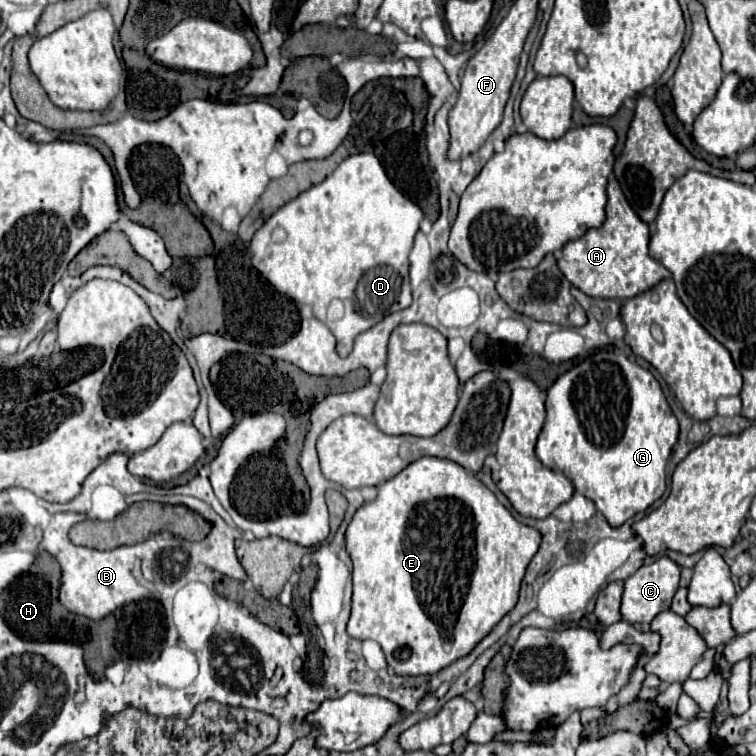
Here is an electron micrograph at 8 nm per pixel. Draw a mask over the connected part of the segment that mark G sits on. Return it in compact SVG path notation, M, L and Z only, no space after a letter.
M597 352L557 378L547 390L545 410L547 418L535 446L537 458L543 466L563 472L613 528L663 496L665 466L679 424L649 370L623 354Z

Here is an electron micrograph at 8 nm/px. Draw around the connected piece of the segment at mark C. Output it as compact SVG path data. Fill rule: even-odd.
M661 556L651 564L641 566L633 576L625 580L625 592L623 592L623 604L621 614L627 622L651 622L659 612L671 608L671 600L679 588L679 576L681 568L675 564L669 556Z

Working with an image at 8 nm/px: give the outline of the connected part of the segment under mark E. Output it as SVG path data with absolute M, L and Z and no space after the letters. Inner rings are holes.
M431 456L419 458L419 460L411 462L407 468L403 468L391 480L379 484L377 498L363 504L361 508L357 508L353 520L347 526L345 544L347 544L349 558L353 562L353 608L351 608L351 618L347 622L347 634L357 640L379 642L383 648L383 654L387 658L387 664L399 676L435 674L441 668L453 664L455 660L467 656L479 644L479 640L483 640L483 636L487 636L495 628L495 624L499 624L499 620L507 612L511 612L511 608L517 604L525 570L527 570L531 558L535 556L535 552L539 550L539 542L541 542L541 534L535 528L517 522L513 518L513 514L495 498L495 494L475 474L467 472L463 466L459 466L457 462L451 462L451 460L431 458Z

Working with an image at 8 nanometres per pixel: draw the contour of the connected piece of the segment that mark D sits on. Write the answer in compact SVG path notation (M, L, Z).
M361 152L345 158L321 184L311 186L295 200L281 206L255 232L249 246L251 262L277 292L313 308L315 318L333 332L337 354L345 358L353 348L355 336L381 322L387 314L399 312L411 304L409 252L421 220L421 208L393 186L377 156Z

